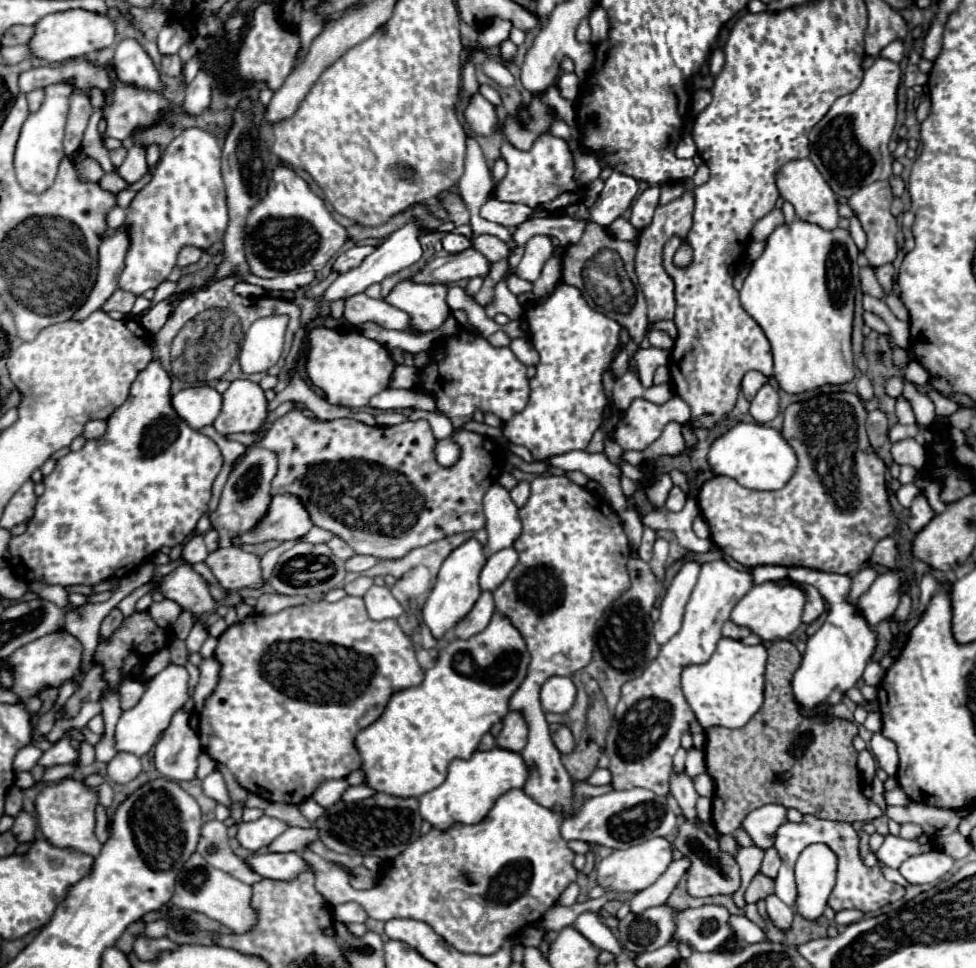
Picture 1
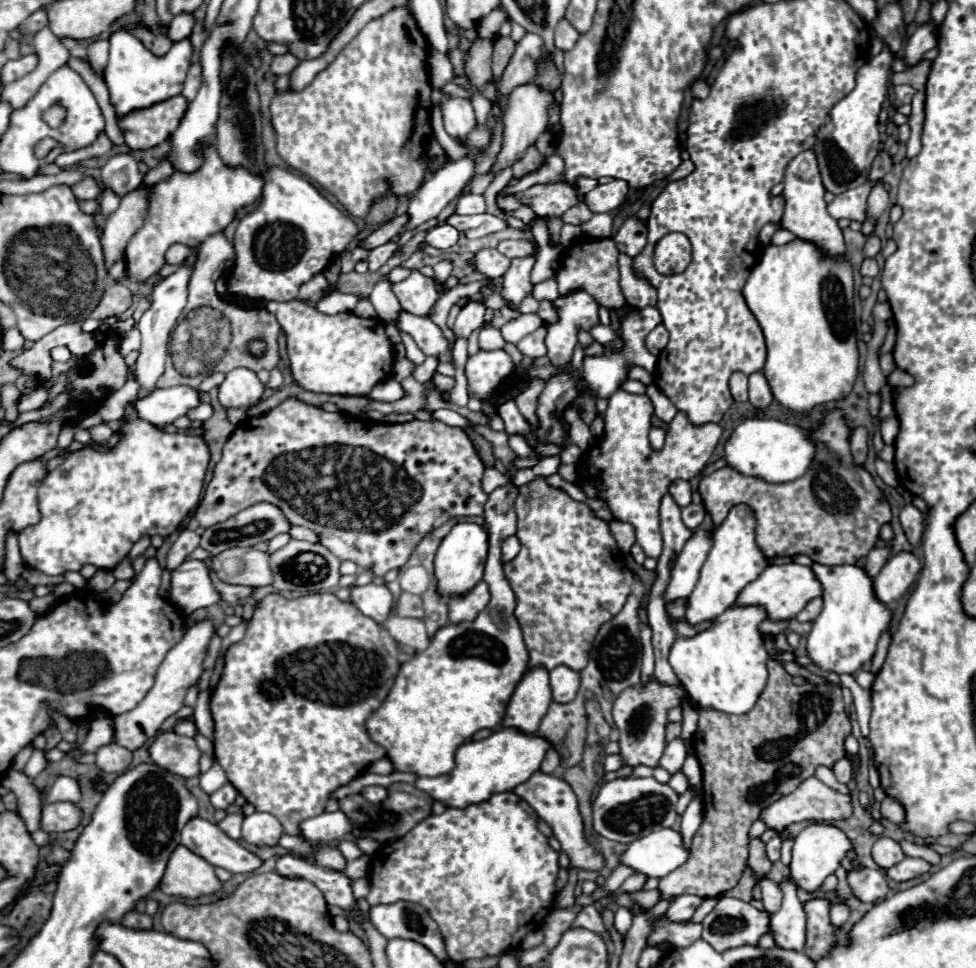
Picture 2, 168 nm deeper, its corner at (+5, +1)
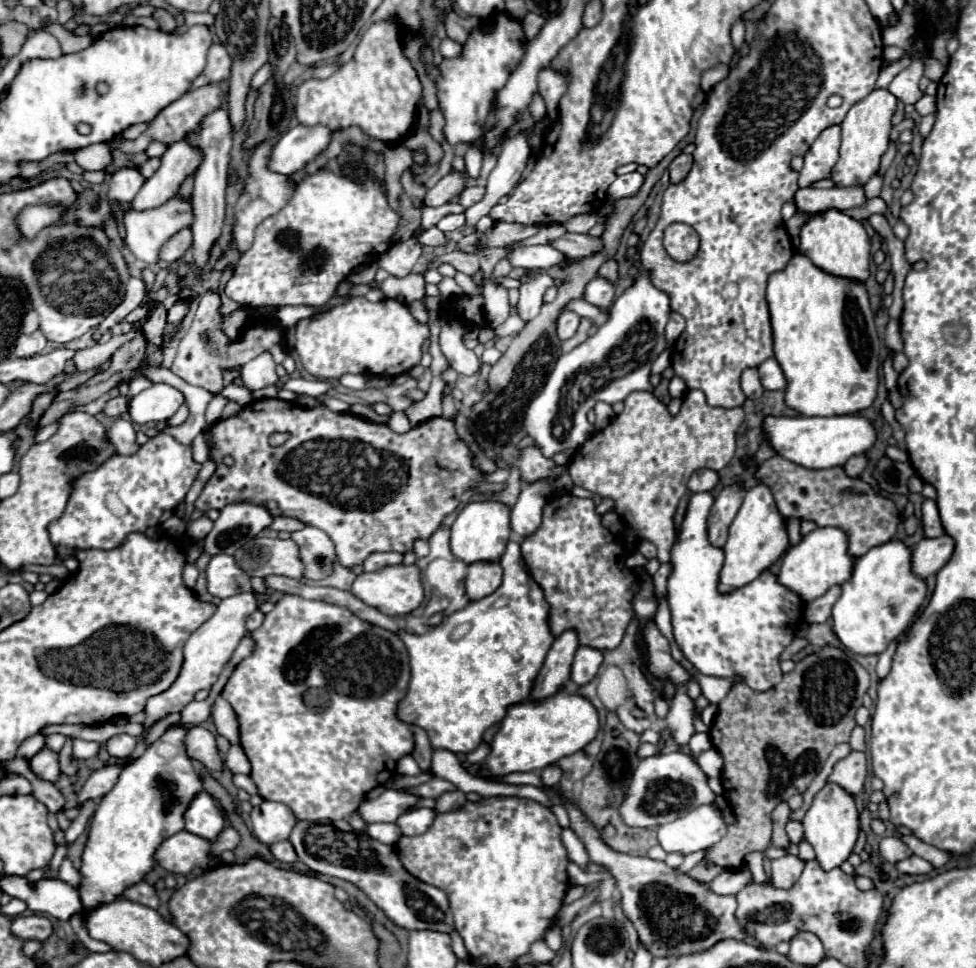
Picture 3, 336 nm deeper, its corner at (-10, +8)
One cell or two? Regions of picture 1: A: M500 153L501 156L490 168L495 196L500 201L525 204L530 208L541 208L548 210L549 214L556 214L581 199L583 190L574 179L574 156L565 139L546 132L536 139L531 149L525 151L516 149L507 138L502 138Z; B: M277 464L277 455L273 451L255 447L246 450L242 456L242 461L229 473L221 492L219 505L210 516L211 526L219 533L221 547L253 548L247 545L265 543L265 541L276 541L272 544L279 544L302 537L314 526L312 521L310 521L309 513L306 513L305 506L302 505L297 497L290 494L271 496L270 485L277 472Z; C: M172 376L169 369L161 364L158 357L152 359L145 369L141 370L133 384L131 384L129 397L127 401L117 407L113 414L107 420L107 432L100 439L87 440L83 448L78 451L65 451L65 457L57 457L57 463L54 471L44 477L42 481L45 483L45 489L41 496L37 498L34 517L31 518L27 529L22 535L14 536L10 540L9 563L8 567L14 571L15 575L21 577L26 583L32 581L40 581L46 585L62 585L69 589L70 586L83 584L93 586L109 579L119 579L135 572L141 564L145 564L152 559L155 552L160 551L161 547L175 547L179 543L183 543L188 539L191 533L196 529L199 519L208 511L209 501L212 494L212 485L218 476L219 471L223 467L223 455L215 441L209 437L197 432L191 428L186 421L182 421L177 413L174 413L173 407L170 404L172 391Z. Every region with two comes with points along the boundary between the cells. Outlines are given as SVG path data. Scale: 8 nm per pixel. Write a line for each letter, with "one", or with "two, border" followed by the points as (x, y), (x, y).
A: two, border (501, 155), (507, 169), (504, 176), (495, 185)
B: two, border (272, 496), (262, 516), (248, 530), (236, 533), (229, 540), (230, 545)
C: one

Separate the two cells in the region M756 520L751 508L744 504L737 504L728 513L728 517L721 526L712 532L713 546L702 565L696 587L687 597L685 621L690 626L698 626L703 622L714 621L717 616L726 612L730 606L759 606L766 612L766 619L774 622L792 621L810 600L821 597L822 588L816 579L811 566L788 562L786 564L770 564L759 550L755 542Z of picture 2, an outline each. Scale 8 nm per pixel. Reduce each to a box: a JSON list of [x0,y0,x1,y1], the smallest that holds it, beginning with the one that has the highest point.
[[685,504,769,626],[733,562,822,622]]

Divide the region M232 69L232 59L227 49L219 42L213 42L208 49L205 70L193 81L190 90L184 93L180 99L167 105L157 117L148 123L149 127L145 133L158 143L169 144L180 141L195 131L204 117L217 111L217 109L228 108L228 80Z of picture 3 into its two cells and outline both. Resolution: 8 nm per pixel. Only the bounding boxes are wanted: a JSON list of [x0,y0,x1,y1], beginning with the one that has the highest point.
[[190,42,232,90],[145,81,228,146]]

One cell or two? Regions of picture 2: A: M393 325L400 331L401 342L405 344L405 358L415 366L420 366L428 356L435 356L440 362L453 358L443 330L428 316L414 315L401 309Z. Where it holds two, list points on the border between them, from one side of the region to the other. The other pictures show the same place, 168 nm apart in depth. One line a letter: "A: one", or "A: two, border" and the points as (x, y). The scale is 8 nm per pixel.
A: two, border (400, 333), (402, 331), (407, 333), (427, 356)

